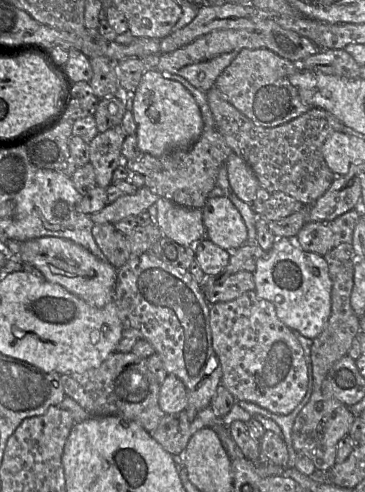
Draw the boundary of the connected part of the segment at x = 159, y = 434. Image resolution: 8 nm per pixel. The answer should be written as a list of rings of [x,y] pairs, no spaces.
[[[211,406],[200,411],[192,411],[187,407],[181,412],[165,415],[150,435],[168,453],[180,455],[198,430],[221,423],[222,419]]]

